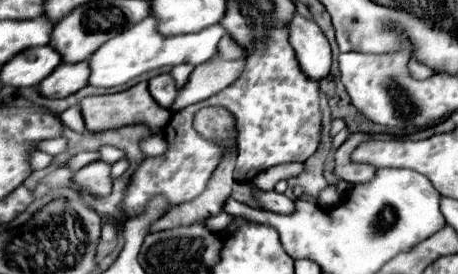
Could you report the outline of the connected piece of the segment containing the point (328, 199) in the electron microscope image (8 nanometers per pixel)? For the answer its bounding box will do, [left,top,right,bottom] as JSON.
[317,185,341,207]

